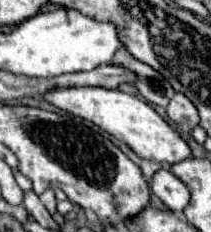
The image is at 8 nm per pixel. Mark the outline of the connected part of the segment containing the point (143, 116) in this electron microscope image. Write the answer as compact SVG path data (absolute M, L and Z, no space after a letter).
M70 87L70 89L56 89L44 95L46 101L64 109L80 119L92 121L94 125L102 127L106 133L114 135L116 139L124 141L138 157L152 159L158 163L178 163L192 157L188 143L180 137L176 129L172 129L146 101L124 93L120 89L102 89L102 87Z

